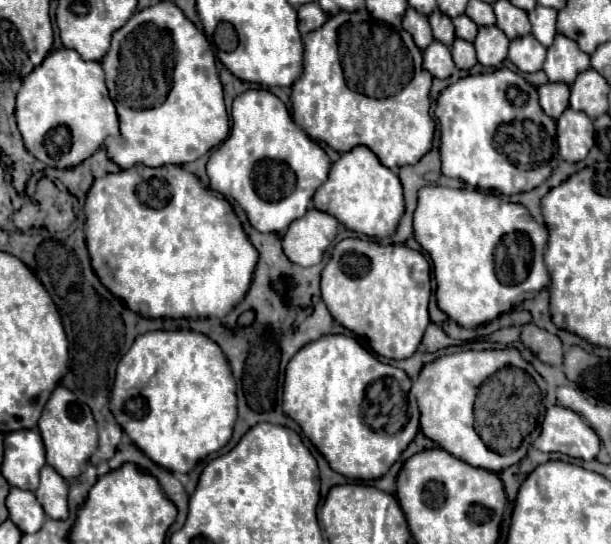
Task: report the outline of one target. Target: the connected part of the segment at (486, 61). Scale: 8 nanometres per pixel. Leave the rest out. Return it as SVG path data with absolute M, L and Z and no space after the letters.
M495 26L479 28L479 34L473 44L477 50L477 62L485 68L499 68L501 62L507 58L509 40Z

